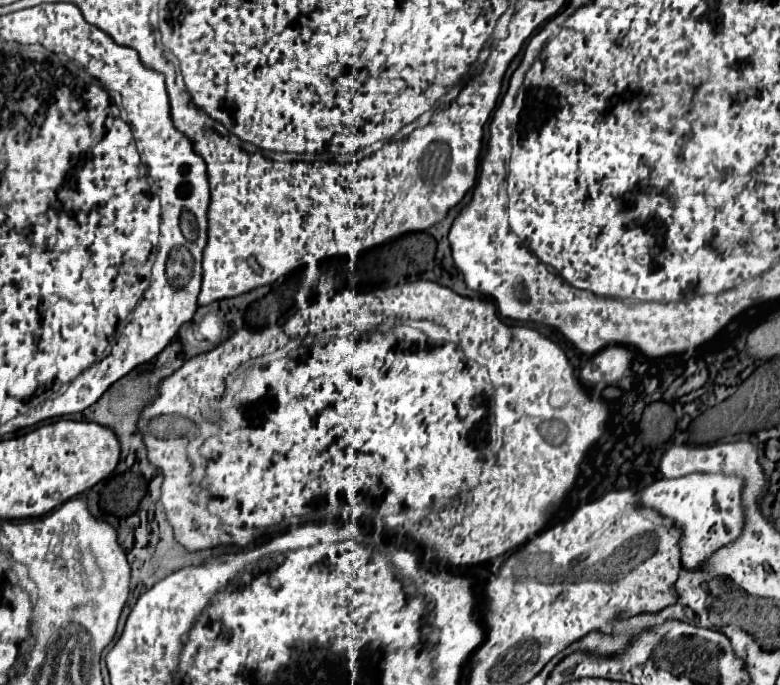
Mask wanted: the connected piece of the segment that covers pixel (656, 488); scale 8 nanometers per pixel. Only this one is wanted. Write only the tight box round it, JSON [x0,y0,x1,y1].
[641,474,743,570]

